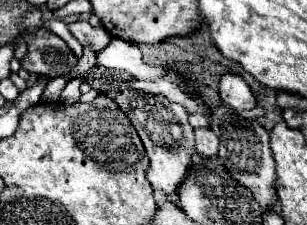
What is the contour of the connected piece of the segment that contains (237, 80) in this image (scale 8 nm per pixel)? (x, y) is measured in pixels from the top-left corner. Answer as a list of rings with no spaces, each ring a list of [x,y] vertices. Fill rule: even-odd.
[[[224,74],[218,86],[218,92],[222,102],[238,112],[252,110],[258,104],[250,86],[242,80],[242,76],[236,76],[236,74]]]

